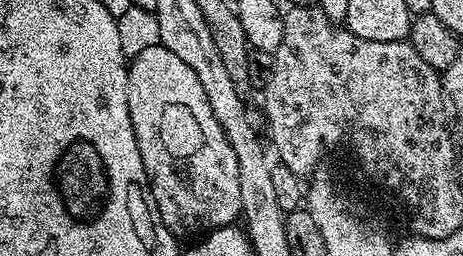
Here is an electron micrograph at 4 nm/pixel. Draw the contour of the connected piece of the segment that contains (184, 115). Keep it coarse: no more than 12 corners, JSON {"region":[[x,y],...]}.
{"region":[[130,59],[129,116],[165,228],[243,212],[241,172],[197,72]]}

